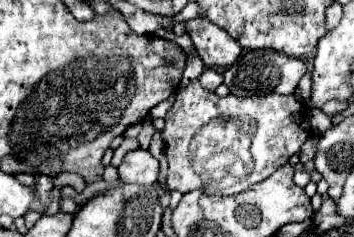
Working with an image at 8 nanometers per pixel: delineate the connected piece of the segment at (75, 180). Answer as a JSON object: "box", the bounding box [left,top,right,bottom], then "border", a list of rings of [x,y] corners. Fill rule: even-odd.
{"box":[51,173,86,200],"border":[[[62,173],[53,178],[54,185],[51,190],[51,195],[54,200],[60,199],[60,191],[64,186],[71,186],[77,192],[82,192],[86,188],[84,179],[76,173]]]}

